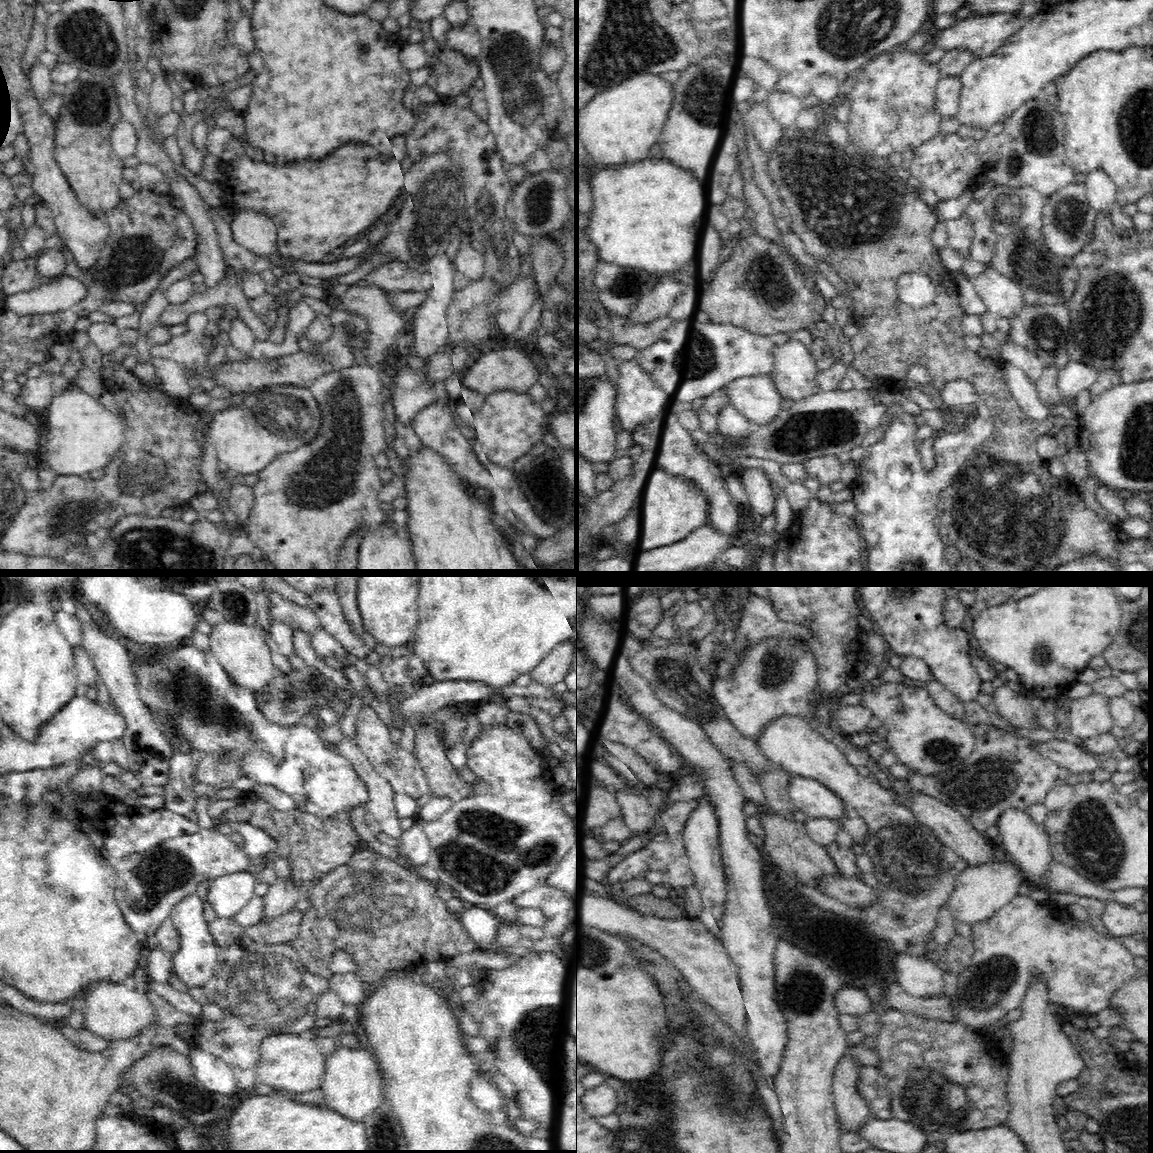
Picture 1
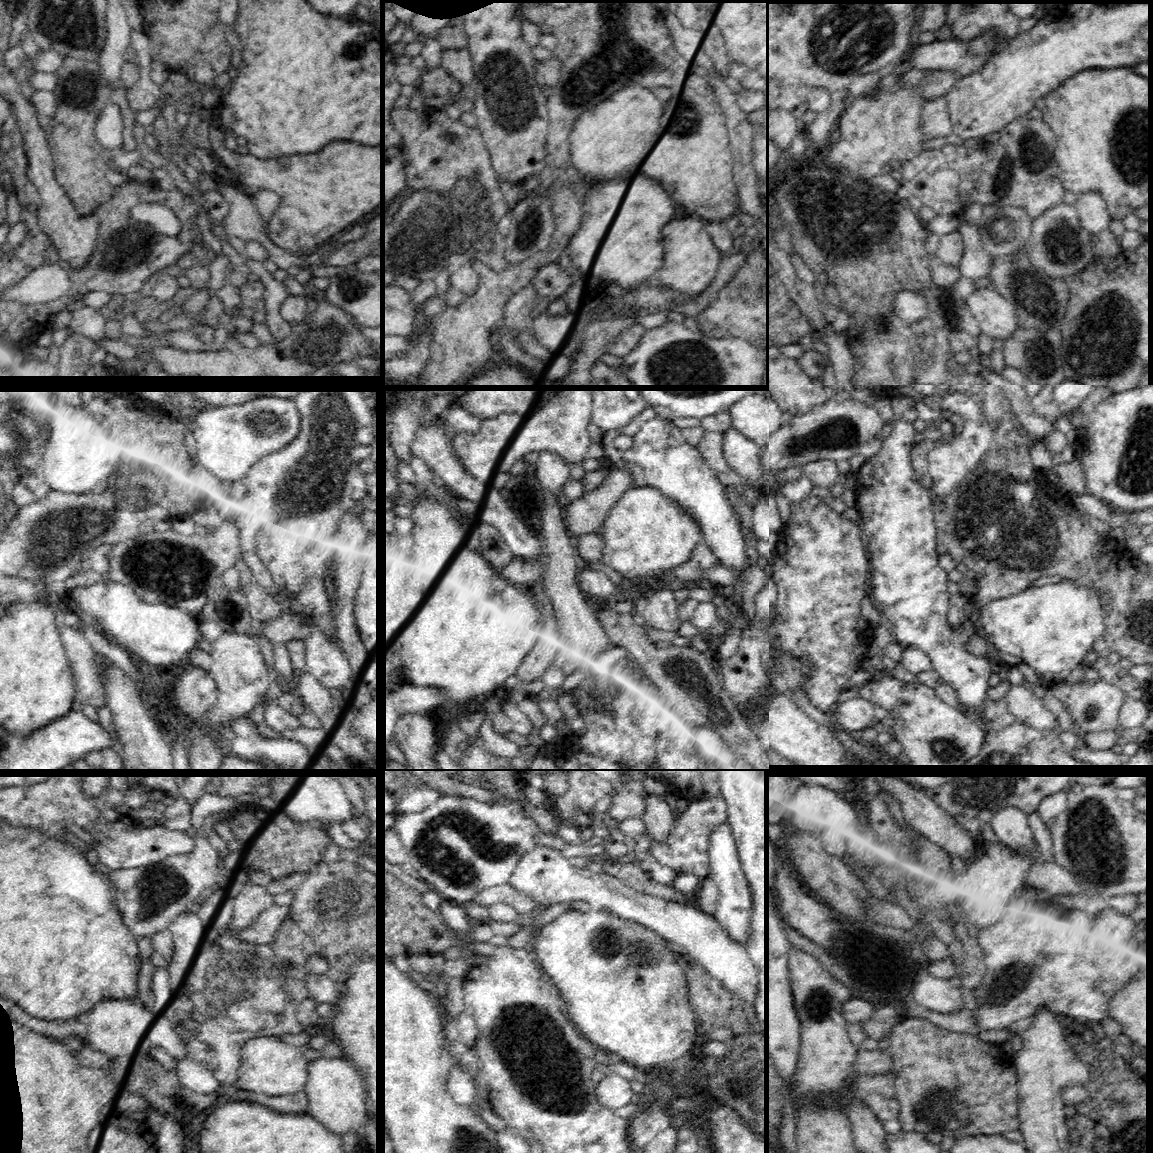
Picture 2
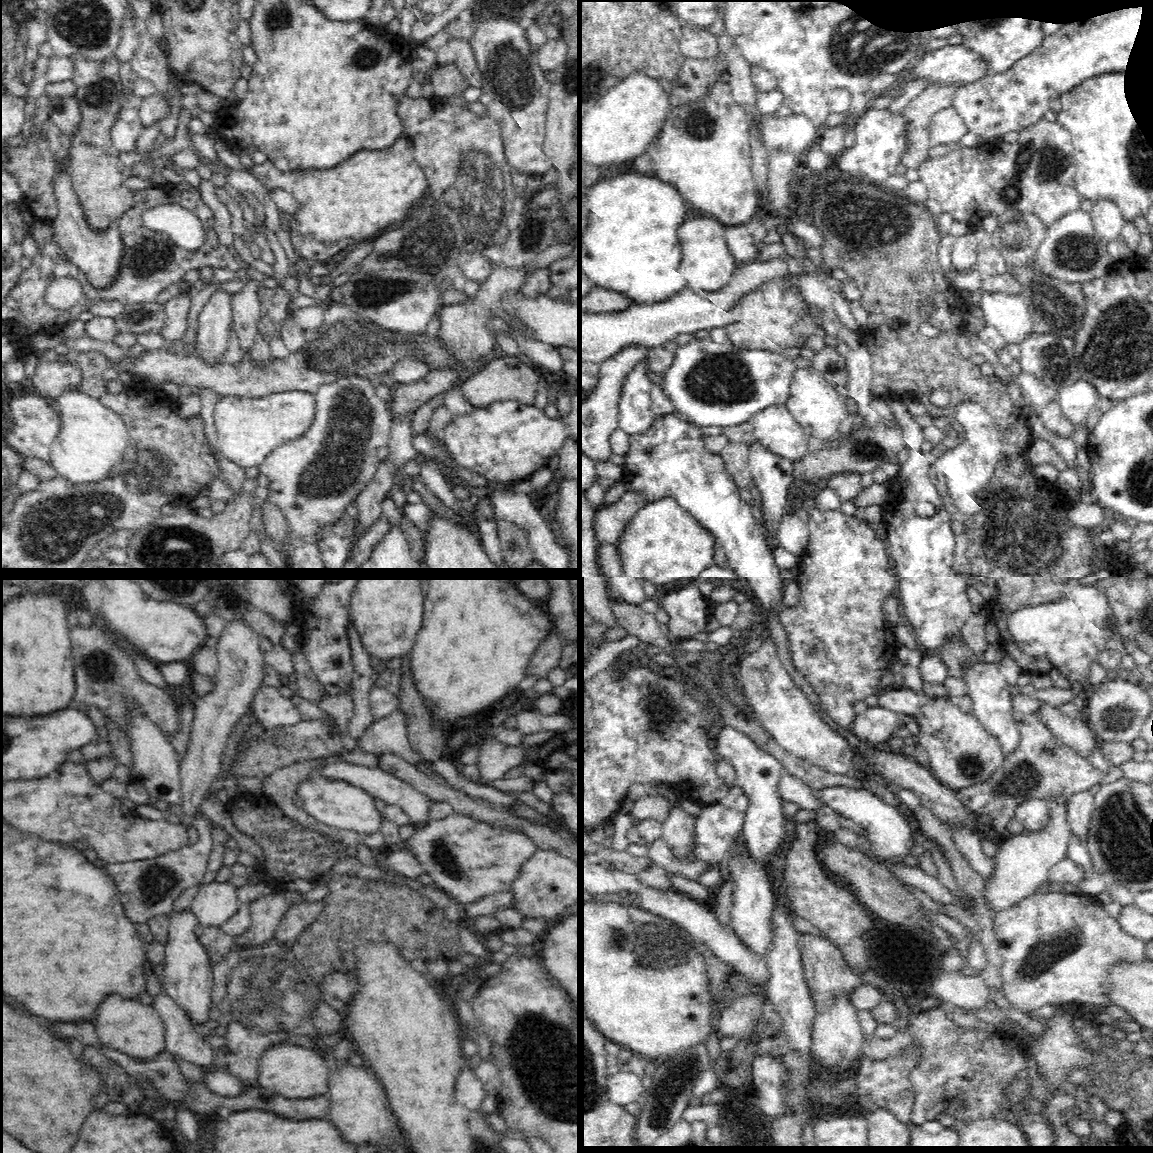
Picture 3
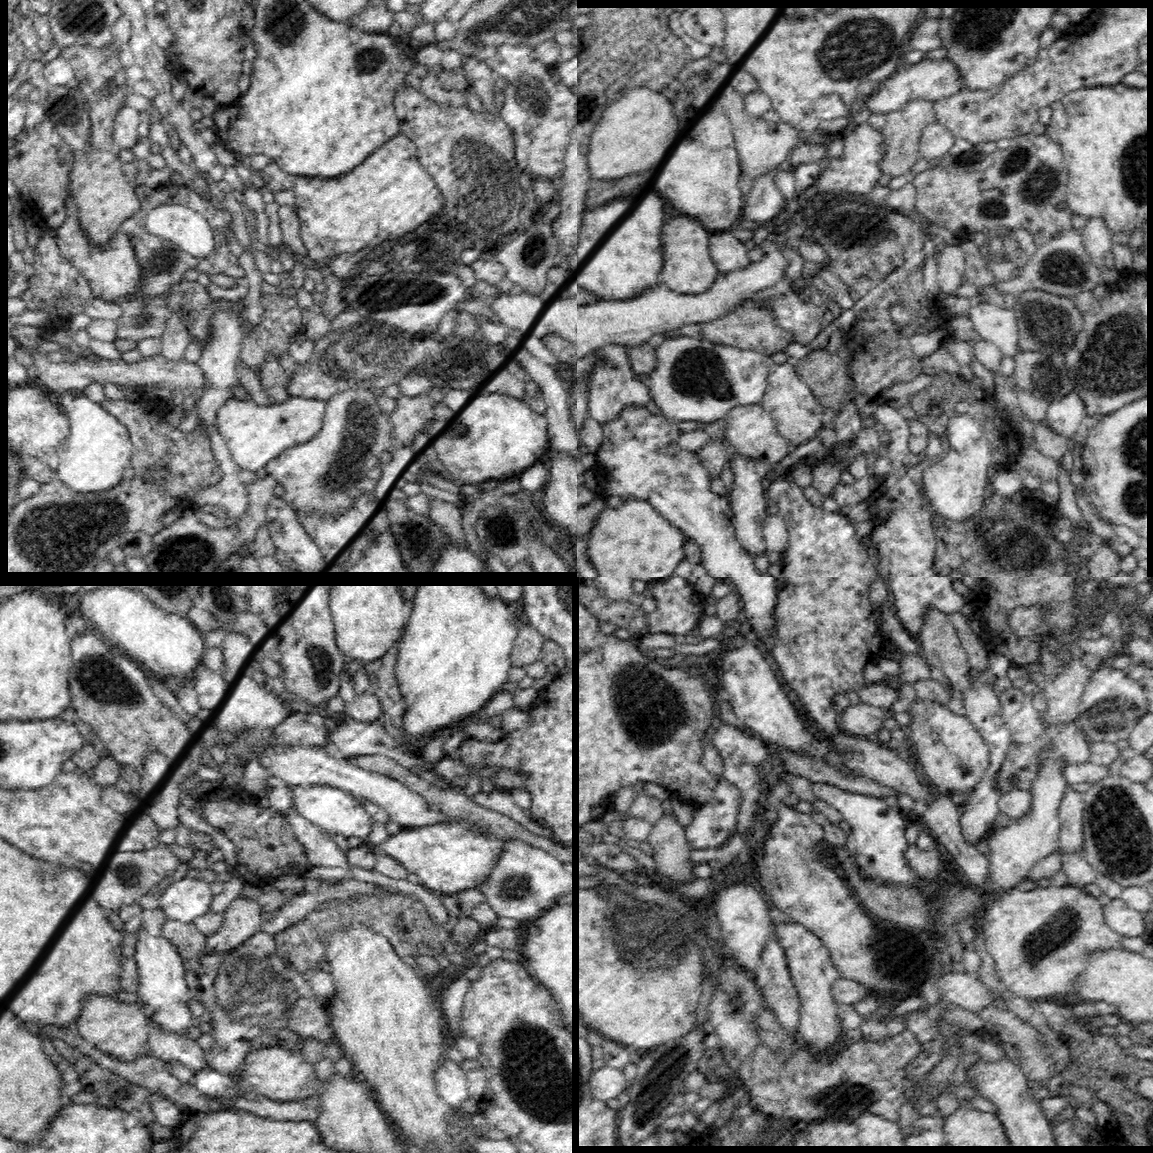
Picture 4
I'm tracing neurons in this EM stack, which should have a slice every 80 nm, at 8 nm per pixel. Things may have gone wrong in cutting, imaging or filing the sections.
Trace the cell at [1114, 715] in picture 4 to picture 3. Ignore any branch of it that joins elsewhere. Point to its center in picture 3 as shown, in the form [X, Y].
[1116, 713]

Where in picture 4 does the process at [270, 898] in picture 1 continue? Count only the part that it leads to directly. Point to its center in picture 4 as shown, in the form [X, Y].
[243, 919]

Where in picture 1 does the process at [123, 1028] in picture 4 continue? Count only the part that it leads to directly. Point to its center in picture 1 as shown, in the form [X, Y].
[114, 1012]

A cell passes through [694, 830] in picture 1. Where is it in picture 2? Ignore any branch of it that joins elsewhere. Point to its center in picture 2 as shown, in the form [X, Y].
[733, 912]

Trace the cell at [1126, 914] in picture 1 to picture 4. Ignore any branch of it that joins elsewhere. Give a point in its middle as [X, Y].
[1129, 923]

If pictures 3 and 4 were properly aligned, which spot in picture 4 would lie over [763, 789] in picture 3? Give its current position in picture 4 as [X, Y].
[749, 782]

